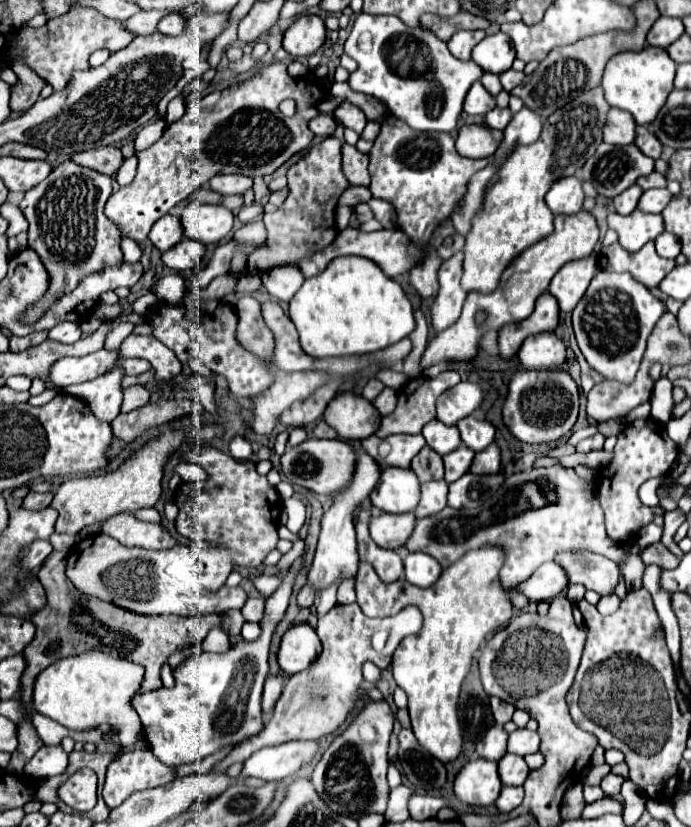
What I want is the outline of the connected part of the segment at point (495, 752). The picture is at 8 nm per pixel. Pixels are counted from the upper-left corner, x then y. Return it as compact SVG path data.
M494 725L494 727L488 729L484 739L476 745L476 751L478 751L480 757L498 761L506 753L506 739L508 739L508 733L504 731L504 727L502 725Z

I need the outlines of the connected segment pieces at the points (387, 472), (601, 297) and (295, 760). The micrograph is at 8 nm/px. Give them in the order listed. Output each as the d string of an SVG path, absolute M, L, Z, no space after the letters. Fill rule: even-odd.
M386 467L378 485L370 493L370 501L376 509L386 513L414 511L420 501L420 483L412 469Z
M600 271L572 311L578 347L592 369L606 379L630 383L646 351L646 339L666 309L642 283L628 273Z
M290 741L290 743L282 743L282 745L276 745L276 747L266 747L266 749L260 749L256 751L246 763L244 763L244 769L238 777L238 781L244 781L246 777L260 777L264 781L280 781L284 777L290 777L294 775L302 765L310 763L312 757L316 755L316 749L318 745L314 741Z

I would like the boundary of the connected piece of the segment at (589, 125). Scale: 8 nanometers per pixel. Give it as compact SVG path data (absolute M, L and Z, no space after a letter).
M594 87L586 97L570 101L568 107L554 111L542 127L542 135L536 143L518 145L500 167L498 175L486 189L486 203L474 217L474 227L464 245L464 277L462 287L466 291L478 289L490 293L498 287L498 279L506 265L524 249L552 233L552 211L544 203L546 191L560 177L574 175L586 159L590 159L596 147L602 143L602 127L606 123L610 105L604 99L602 87Z

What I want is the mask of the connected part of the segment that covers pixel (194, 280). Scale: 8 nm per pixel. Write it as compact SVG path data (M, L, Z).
M228 241L224 245L218 245L218 249L214 251L214 257L210 259L210 263L200 270L200 273L197 273L191 278L191 284L203 289L208 287L214 277L228 273L230 259L232 259L234 249L236 249L236 243L234 241Z

